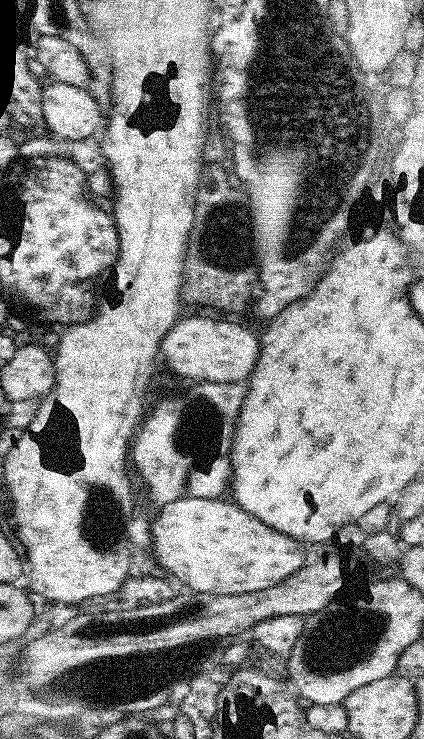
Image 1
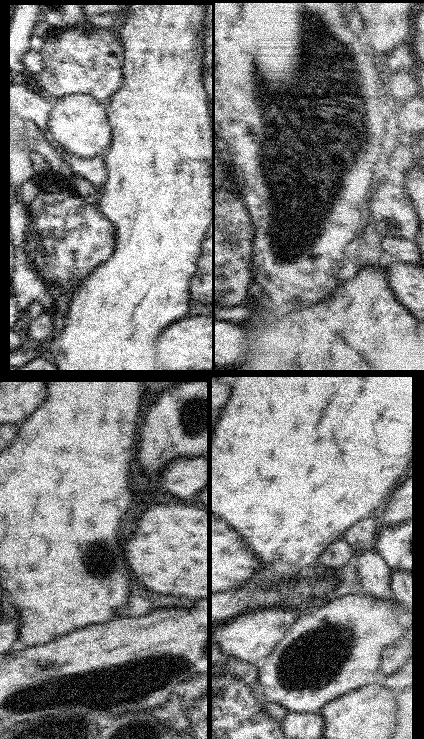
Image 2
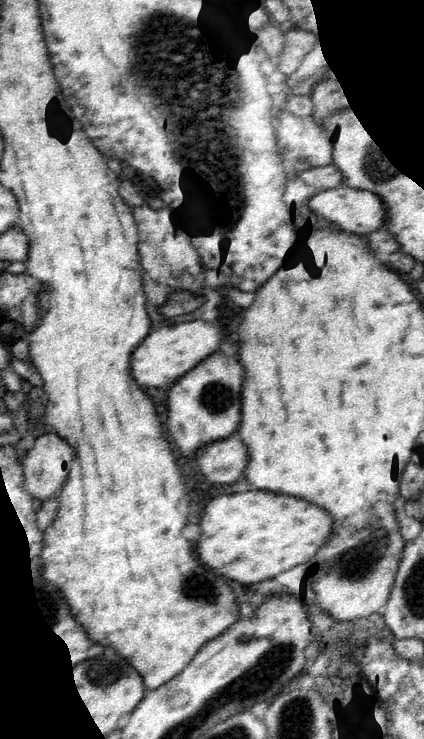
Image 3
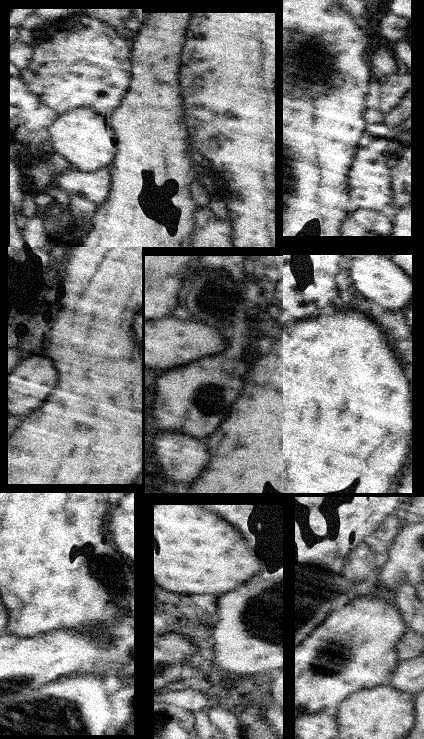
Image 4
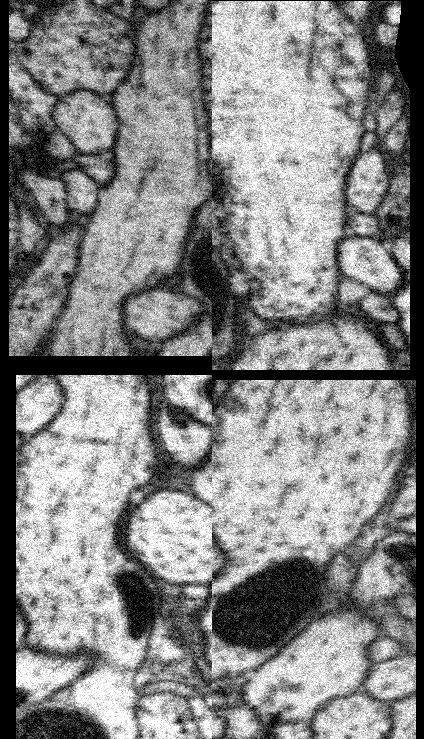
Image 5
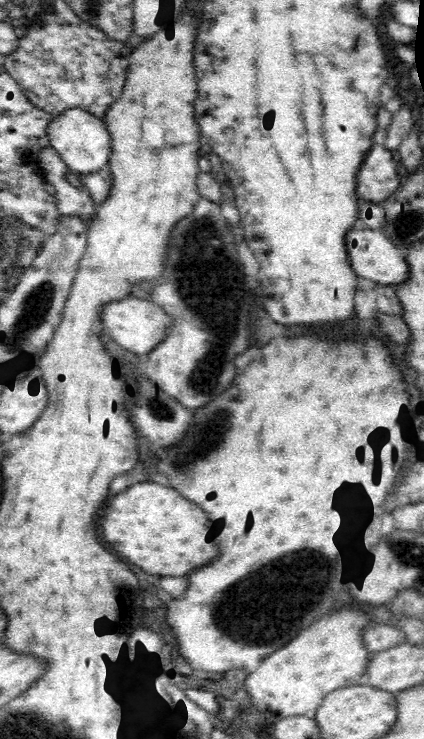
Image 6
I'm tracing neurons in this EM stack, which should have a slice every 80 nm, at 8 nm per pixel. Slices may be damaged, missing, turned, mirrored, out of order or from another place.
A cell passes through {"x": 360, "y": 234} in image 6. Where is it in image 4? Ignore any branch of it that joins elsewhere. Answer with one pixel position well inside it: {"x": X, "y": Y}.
{"x": 377, "y": 277}

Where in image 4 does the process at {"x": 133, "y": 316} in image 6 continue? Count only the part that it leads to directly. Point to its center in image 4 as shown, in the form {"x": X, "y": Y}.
{"x": 166, "y": 342}

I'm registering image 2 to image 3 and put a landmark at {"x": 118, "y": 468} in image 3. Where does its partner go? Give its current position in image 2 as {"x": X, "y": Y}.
{"x": 81, "y": 432}

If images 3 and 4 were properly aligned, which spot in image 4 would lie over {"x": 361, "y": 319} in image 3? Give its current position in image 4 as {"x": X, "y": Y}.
{"x": 357, "y": 393}

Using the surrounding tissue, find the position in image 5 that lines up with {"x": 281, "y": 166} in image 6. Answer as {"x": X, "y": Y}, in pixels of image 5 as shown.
{"x": 267, "y": 166}

